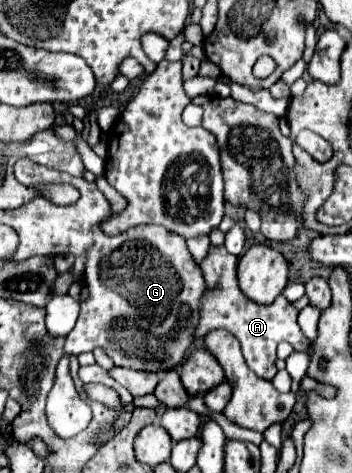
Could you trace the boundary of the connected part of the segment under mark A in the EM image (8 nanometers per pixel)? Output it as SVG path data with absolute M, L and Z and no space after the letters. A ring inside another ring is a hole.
M210 246L204 262L200 264L210 290L206 292L204 300L200 302L200 324L196 328L196 336L202 338L210 330L216 330L216 328L224 328L224 330L232 332L242 346L242 356L244 356L248 368L254 370L258 376L272 380L276 374L278 344L288 342L294 346L294 350L306 350L308 340L300 332L300 326L296 324L298 310L282 294L270 306L252 304L248 298L244 298L244 294L240 292L240 288L236 284L236 262L238 262L238 258L232 256L230 252L226 252L224 246Z

